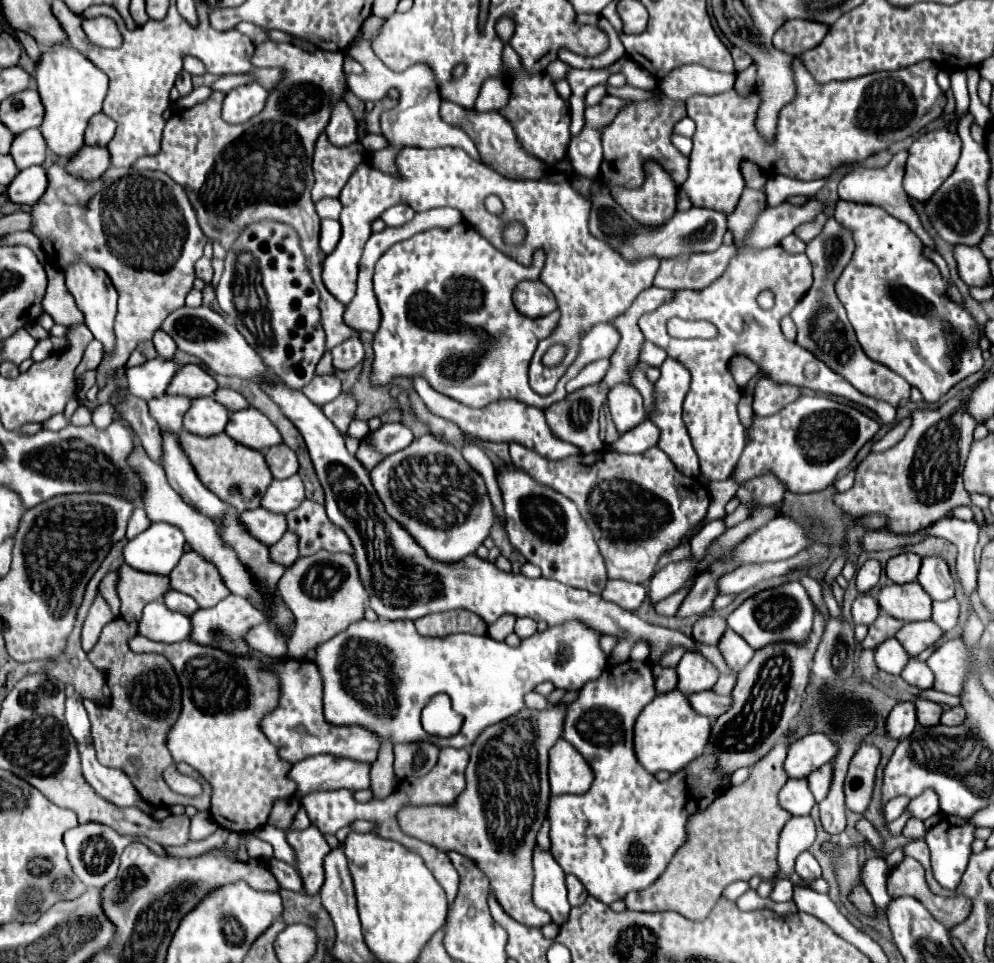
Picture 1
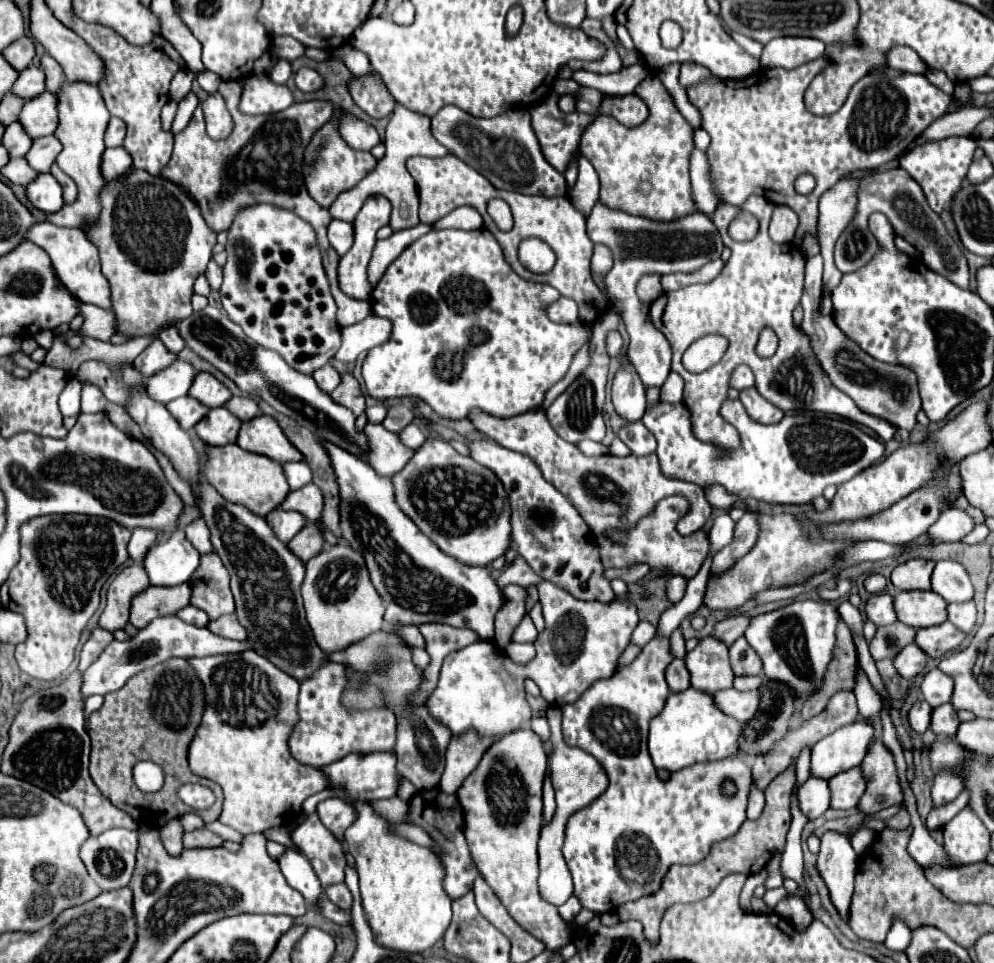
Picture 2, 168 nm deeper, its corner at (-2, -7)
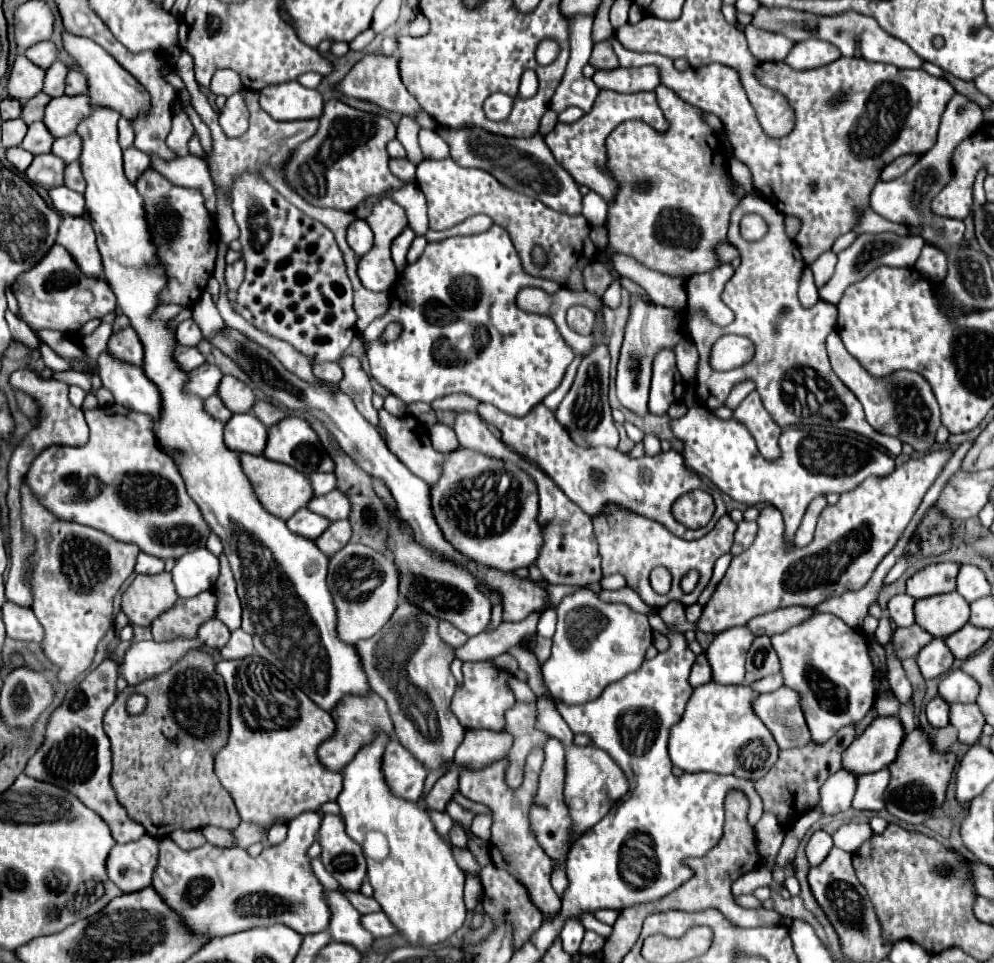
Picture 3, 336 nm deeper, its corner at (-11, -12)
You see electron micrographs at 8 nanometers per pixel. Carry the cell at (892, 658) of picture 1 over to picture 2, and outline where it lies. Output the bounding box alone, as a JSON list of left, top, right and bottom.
[894,643,928,679]

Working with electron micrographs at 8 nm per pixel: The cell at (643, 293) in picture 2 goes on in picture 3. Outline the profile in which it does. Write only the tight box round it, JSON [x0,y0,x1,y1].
[607,84,739,278]

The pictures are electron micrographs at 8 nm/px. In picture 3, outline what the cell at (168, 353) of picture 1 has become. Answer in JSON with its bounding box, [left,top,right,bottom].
[177,318,203,346]

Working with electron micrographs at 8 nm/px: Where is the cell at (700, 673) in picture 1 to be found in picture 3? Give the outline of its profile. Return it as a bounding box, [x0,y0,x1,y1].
[707,626,753,684]

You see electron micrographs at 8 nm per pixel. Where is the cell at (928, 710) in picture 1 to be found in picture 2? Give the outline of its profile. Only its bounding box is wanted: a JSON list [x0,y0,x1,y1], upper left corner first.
[930,703,958,737]

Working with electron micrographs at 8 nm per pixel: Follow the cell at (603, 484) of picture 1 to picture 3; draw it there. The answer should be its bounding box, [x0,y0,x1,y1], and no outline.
[477,404,727,540]

